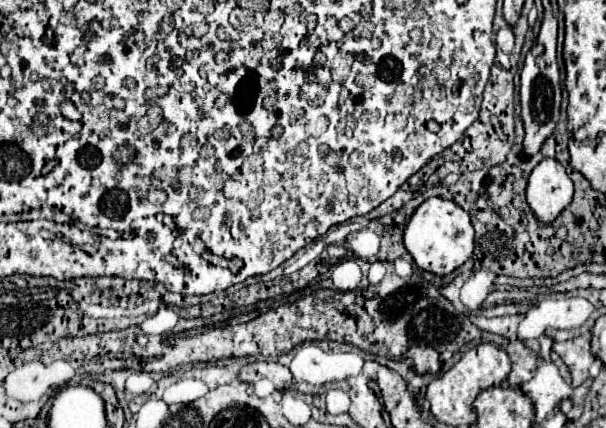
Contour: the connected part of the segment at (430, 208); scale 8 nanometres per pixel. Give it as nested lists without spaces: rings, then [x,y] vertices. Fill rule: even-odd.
[[[440,197],[426,199],[414,211],[410,223],[406,225],[404,245],[418,269],[430,271],[440,277],[450,275],[454,269],[462,267],[474,251],[474,229],[470,223],[470,215],[454,201],[446,201]]]

